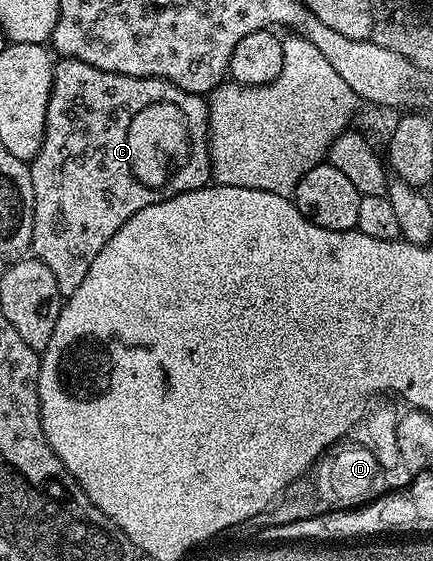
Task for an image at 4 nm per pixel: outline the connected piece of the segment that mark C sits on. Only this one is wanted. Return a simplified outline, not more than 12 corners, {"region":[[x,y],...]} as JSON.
{"region":[[59,58],[30,251],[63,297],[211,182],[207,100]]}

